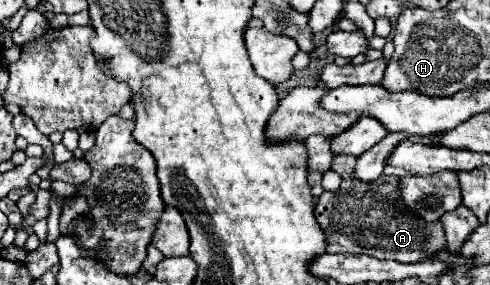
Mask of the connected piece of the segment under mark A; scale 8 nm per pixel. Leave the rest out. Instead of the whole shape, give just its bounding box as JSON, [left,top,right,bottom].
[316,174,446,262]

